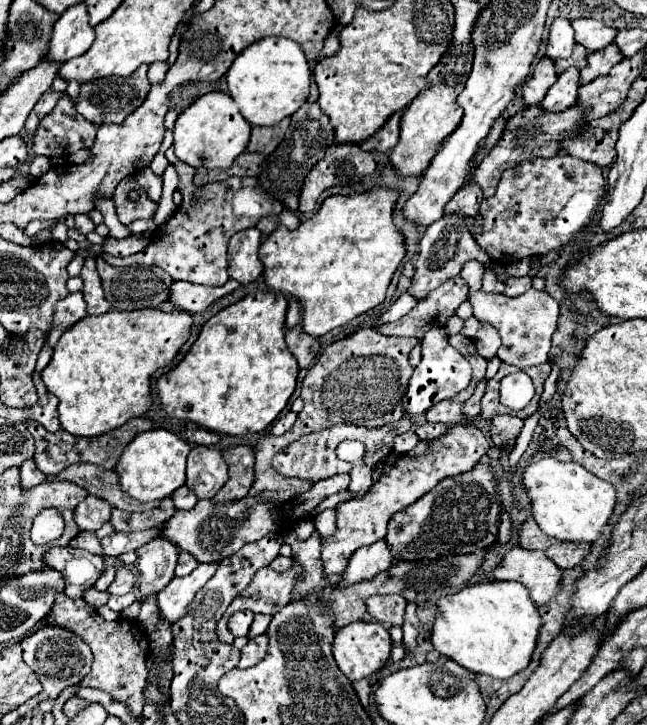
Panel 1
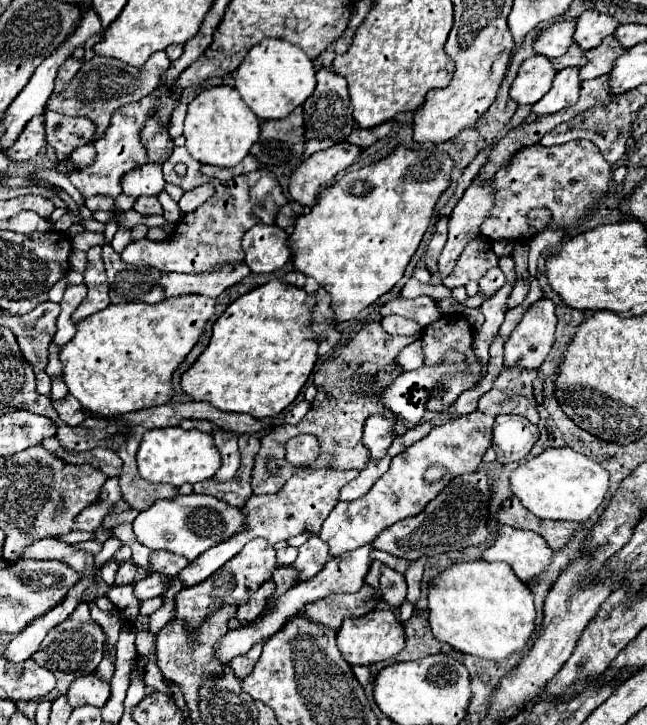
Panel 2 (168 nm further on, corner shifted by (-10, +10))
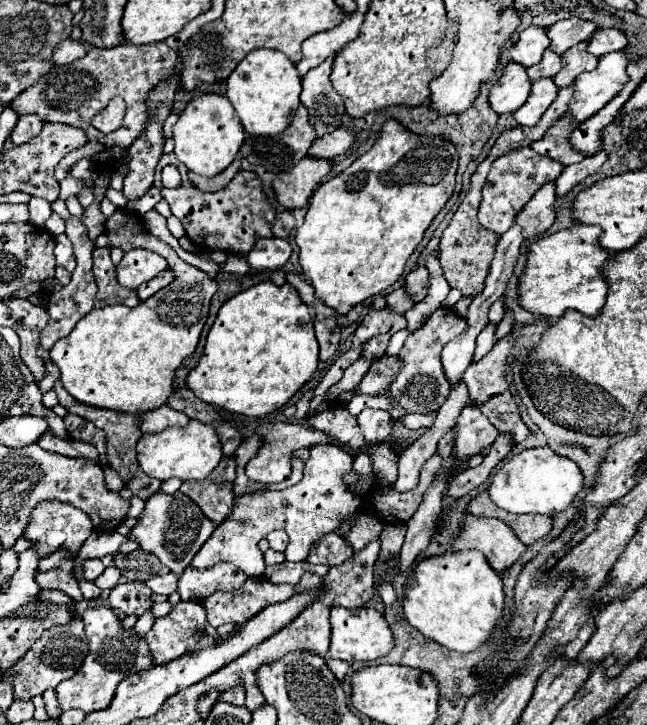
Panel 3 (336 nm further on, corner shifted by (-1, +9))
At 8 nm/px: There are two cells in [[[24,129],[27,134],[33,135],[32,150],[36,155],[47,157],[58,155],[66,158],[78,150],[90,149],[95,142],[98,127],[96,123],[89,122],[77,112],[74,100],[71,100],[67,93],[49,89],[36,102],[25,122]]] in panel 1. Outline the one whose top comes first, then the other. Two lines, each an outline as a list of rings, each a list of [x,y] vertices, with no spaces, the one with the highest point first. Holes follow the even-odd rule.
[[[49,89],[49,91],[41,95],[25,122],[24,129],[27,134],[35,135],[41,120],[55,108],[55,105],[57,105],[58,100],[61,99],[64,93],[63,91],[56,92]]]
[[[64,93],[55,108],[41,120],[32,137],[32,150],[36,155],[66,158],[78,150],[90,149],[97,129],[96,123],[77,112],[74,100]]]

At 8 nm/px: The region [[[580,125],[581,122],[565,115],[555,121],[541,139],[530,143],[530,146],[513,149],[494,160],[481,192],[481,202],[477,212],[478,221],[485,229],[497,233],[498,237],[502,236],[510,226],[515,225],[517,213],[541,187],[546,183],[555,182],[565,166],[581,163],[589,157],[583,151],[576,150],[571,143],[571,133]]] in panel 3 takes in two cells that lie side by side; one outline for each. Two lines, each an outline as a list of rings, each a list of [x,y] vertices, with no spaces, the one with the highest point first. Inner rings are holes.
[[[563,116],[555,121],[541,139],[530,143],[530,148],[539,155],[547,155],[555,161],[560,161],[564,166],[581,163],[589,157],[583,151],[576,150],[571,143],[571,133],[581,122],[573,120],[571,116]]]
[[[530,146],[516,148],[509,153],[502,154],[494,160],[490,172],[481,192],[481,202],[477,218],[485,229],[497,236],[506,233],[510,226],[515,225],[517,213],[528,203],[541,187],[549,182],[555,182],[560,177],[565,166],[547,155],[539,155]]]

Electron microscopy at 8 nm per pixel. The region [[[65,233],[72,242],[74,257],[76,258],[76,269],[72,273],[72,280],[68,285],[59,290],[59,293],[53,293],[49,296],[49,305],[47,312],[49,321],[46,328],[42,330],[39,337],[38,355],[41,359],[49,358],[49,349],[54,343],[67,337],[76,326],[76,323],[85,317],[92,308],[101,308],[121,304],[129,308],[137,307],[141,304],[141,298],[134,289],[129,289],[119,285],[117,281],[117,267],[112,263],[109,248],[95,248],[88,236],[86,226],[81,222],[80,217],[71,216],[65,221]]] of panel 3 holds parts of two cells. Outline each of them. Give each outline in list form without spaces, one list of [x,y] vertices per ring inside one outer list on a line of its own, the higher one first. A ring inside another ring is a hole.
[[[71,216],[65,221],[65,233],[68,239],[72,242],[74,257],[76,258],[76,269],[72,273],[72,280],[68,285],[59,290],[59,293],[53,293],[49,296],[49,305],[47,305],[47,312],[49,321],[46,328],[42,330],[41,337],[39,337],[39,351],[38,355],[41,359],[49,358],[49,349],[53,347],[54,343],[67,337],[76,326],[76,323],[85,317],[92,308],[95,308],[95,297],[98,292],[98,284],[93,275],[93,258],[94,244],[88,236],[86,226],[81,222],[80,217]]]
[[[94,248],[93,275],[98,284],[95,297],[95,308],[121,304],[129,308],[141,304],[141,298],[134,289],[119,285],[117,281],[117,267],[112,263],[109,248]]]

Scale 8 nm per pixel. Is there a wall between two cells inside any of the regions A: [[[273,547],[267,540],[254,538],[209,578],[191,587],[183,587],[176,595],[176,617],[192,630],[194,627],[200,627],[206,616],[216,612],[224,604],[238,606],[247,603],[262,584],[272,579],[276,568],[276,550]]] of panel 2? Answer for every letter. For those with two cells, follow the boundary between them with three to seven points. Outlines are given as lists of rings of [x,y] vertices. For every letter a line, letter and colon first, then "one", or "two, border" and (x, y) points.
A: one

